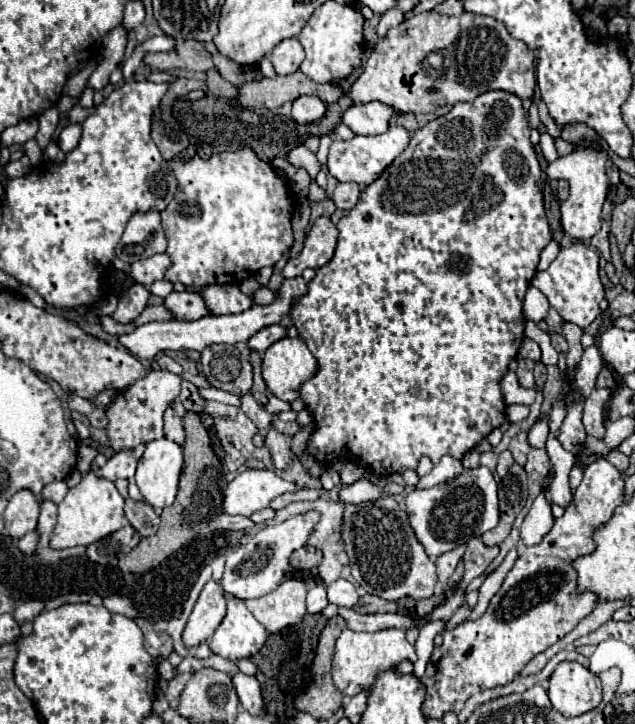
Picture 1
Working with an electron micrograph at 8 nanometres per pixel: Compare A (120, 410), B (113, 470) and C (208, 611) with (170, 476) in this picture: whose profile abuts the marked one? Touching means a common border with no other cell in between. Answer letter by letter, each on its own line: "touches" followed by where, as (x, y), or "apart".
A: touches (154, 439)
B: touches (135, 468)
C: apart

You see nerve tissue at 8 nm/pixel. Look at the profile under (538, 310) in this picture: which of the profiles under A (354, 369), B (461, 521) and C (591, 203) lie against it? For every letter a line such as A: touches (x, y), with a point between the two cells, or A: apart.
A: touches (522, 302)
B: apart
C: apart

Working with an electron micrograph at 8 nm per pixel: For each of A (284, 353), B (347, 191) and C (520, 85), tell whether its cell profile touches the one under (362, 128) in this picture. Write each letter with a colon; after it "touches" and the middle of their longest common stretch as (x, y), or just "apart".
A: apart
B: apart
C: touches (376, 101)

